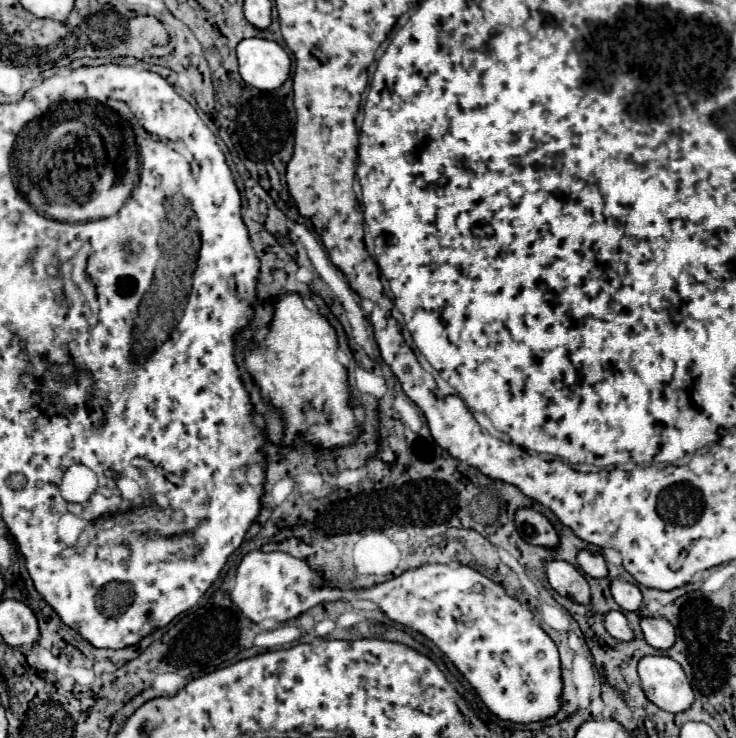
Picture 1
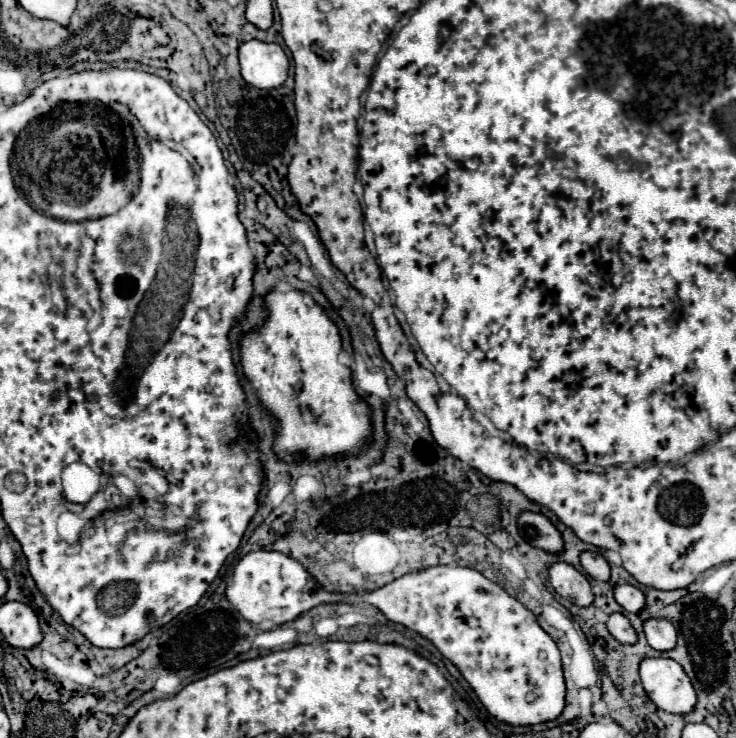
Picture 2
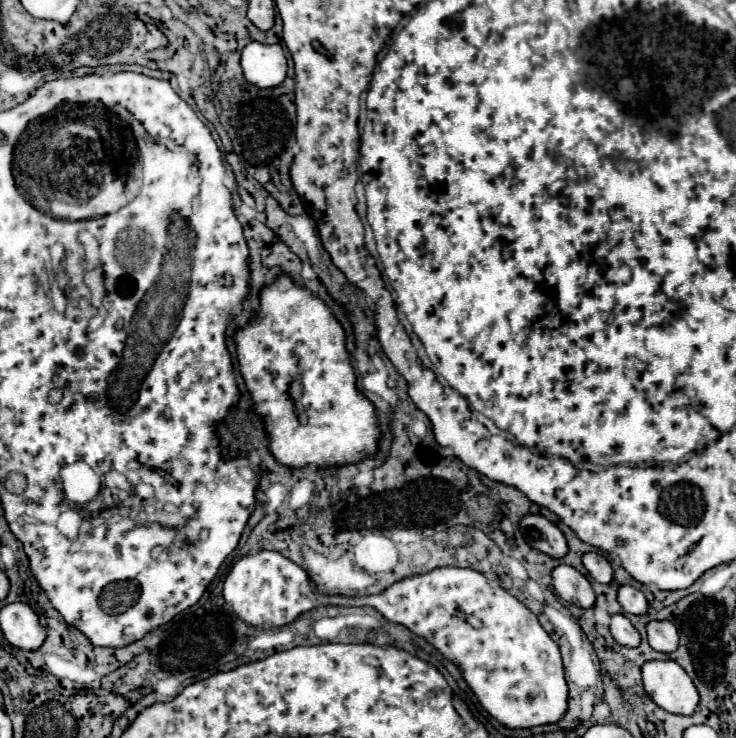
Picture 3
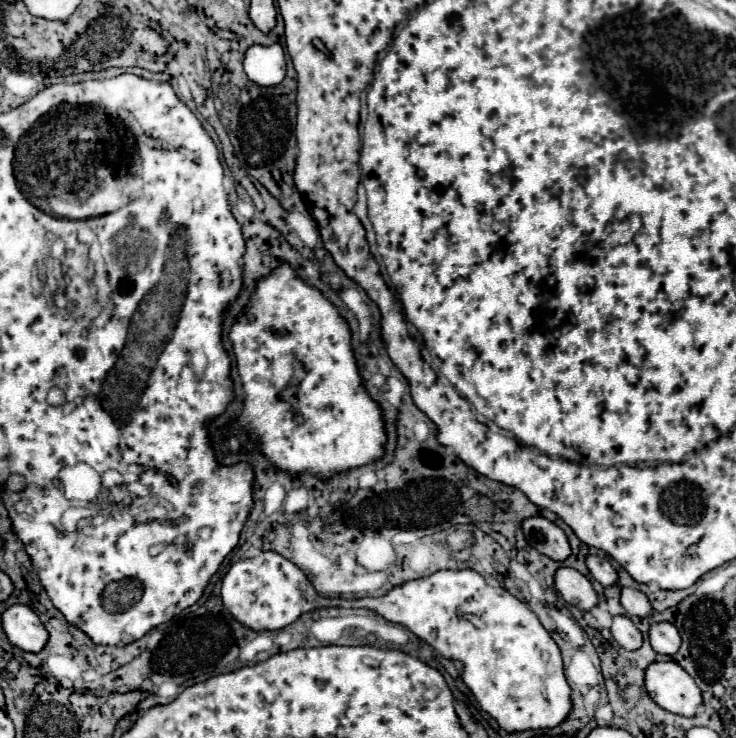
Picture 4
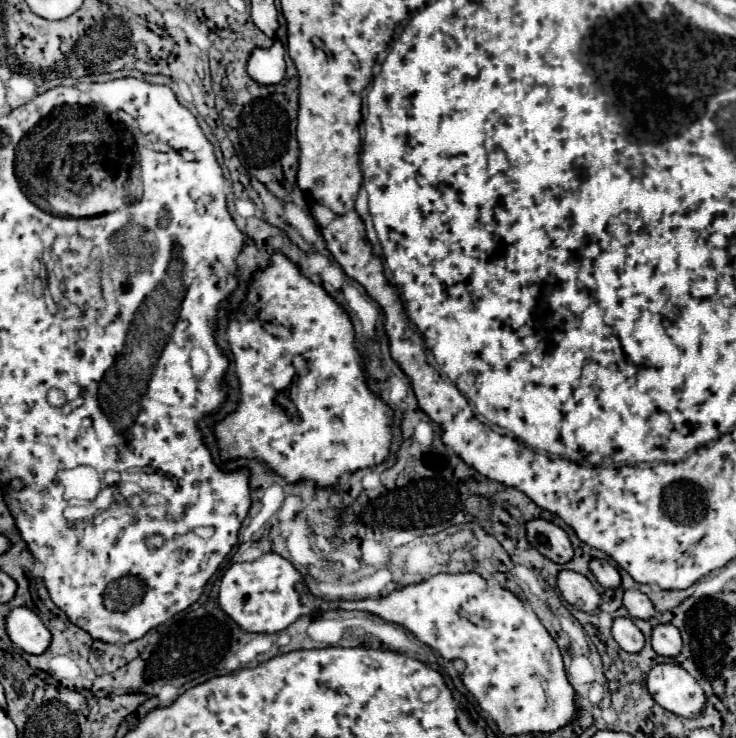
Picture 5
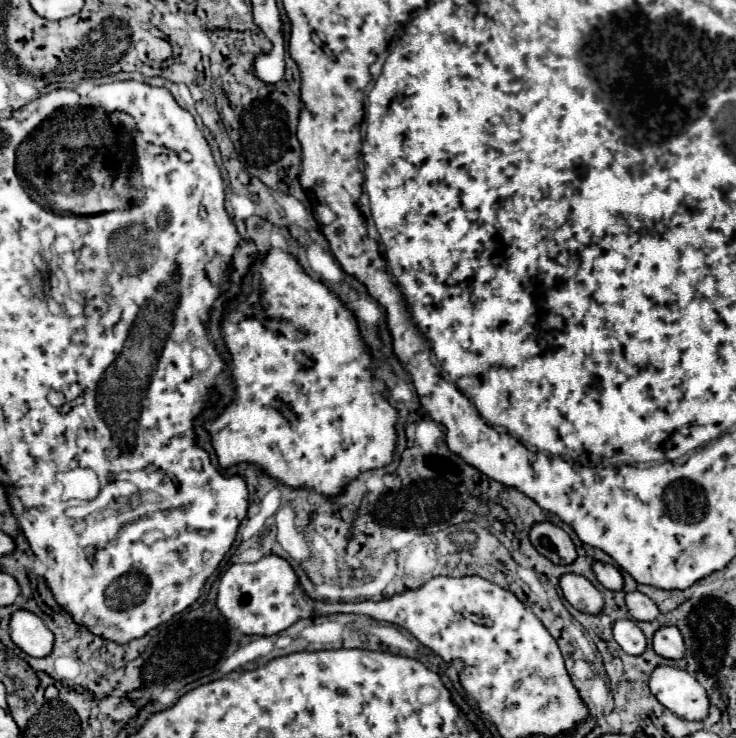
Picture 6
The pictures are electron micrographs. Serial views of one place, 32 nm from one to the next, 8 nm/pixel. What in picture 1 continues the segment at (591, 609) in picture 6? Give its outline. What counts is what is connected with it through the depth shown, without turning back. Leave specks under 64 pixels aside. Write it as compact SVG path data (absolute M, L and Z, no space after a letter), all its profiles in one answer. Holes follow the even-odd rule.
M552 560L546 564L546 574L550 586L564 598L570 598L578 604L588 604L592 600L590 586L586 578L568 562Z

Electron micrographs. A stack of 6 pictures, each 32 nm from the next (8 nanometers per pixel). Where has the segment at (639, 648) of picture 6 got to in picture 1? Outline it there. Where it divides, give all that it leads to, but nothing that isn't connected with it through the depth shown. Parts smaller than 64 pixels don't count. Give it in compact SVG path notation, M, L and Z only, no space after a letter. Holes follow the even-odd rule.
M608 612L604 624L606 624L608 634L614 636L616 640L620 640L620 642L630 642L630 640L634 640L634 632L632 632L632 628L628 626L628 620L626 620L626 616L624 616L622 612Z

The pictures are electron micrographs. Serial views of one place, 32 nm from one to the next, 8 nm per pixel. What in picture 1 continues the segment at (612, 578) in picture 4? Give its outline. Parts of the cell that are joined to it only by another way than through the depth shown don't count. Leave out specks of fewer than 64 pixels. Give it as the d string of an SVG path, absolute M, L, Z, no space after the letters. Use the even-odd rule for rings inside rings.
M582 550L578 554L578 566L592 578L606 578L608 576L608 566L602 554L592 554L588 550Z

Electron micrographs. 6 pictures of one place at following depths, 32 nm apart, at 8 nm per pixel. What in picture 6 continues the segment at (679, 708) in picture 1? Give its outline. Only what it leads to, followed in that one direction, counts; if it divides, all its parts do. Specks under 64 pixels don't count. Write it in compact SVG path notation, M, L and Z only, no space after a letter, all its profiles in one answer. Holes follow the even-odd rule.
M660 666L650 676L650 690L670 712L686 720L708 716L708 692L688 672L674 666Z

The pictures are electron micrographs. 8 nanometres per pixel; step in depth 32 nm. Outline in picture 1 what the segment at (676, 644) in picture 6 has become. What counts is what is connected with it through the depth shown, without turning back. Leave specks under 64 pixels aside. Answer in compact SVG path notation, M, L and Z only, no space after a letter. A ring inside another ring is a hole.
M642 618L640 626L642 626L646 642L650 646L654 646L656 650L668 650L674 646L676 630L668 620L664 620L664 618Z

